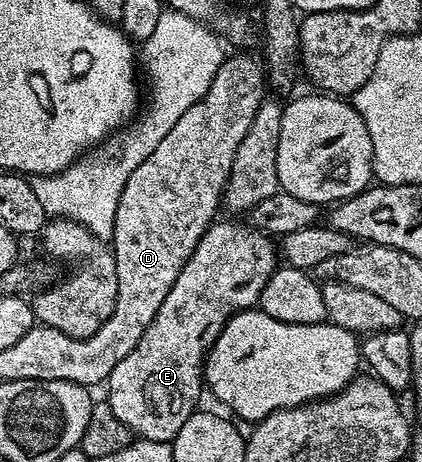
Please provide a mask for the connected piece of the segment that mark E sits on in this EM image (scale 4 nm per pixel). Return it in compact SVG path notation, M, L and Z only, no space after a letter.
M214 222L202 234L198 246L194 246L194 254L182 266L182 274L174 278L174 286L170 286L170 294L158 306L158 314L154 314L154 322L146 326L146 334L138 338L138 346L114 366L108 375L106 402L118 418L141 440L153 440L167 444L174 440L182 424L197 411L196 399L200 396L200 388L205 387L204 361L208 353L220 337L220 331L228 325L228 319L236 313L251 309L259 301L262 290L272 273L278 267L278 248L273 237L257 232L247 223L220 224Z

